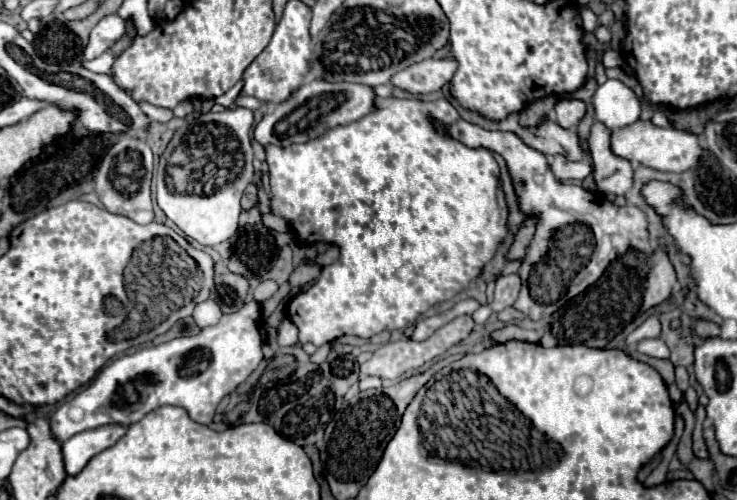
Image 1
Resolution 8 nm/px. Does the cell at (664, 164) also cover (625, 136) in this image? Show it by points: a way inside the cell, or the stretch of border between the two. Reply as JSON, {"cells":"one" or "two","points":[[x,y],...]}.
{"cells":"one","points":[[644,151]]}

